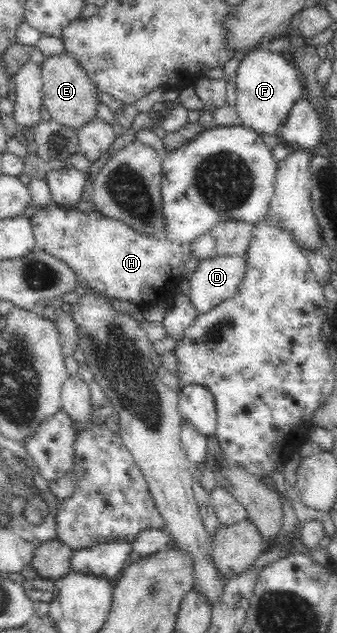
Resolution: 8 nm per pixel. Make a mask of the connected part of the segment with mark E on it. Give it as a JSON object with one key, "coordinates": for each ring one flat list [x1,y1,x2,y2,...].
{"coordinates":[[66,52,60,56,46,57,40,64,43,78,43,108,49,110,51,118,66,128,78,129,96,120,99,100,96,87,87,72]]}

